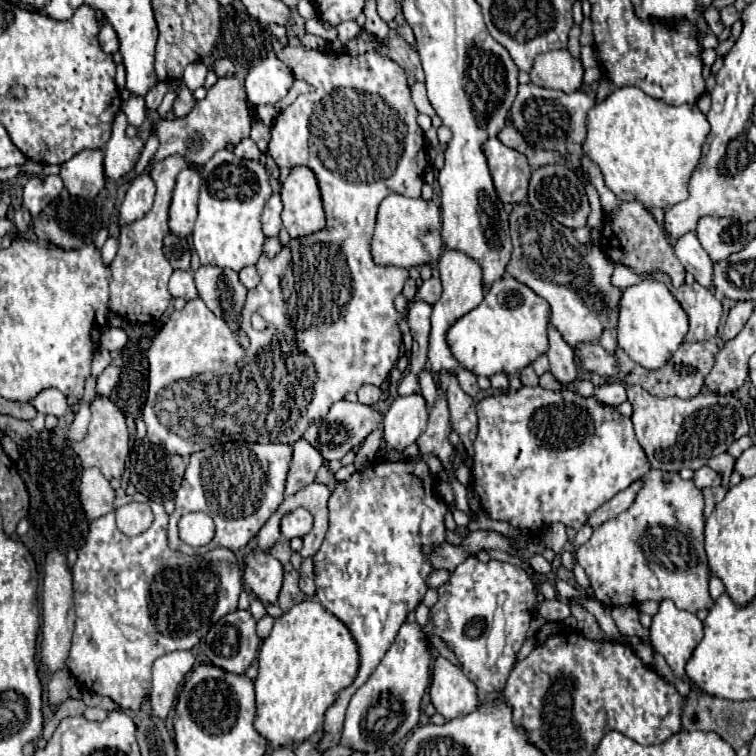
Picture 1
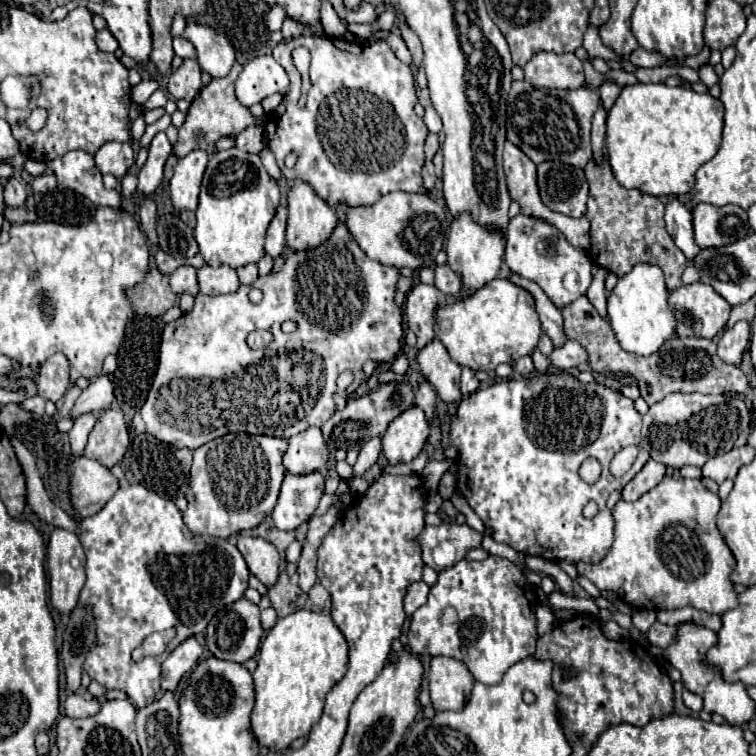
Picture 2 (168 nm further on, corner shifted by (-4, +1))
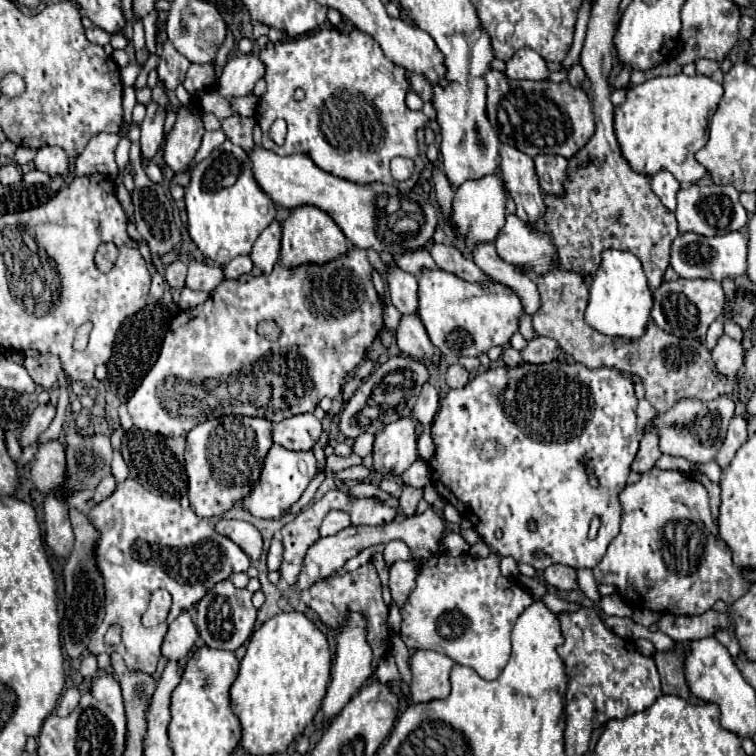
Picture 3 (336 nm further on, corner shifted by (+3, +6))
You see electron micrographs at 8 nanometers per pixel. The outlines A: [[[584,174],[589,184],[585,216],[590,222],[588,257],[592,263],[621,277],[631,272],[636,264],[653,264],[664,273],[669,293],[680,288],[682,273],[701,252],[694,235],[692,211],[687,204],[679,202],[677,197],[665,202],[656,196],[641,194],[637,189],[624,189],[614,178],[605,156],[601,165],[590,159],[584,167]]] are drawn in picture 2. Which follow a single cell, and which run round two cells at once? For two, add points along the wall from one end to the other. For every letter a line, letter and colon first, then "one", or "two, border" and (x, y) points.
A: two, border (666, 202), (663, 215), (665, 230), (690, 263)

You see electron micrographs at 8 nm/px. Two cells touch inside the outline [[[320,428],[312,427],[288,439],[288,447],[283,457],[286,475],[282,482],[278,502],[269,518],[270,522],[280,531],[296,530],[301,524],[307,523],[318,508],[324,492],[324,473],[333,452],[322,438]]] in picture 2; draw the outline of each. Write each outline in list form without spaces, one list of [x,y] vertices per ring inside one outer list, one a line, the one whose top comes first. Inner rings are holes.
[[[312,427],[288,439],[283,457],[285,470],[292,475],[325,473],[333,452],[322,438],[320,428]]]
[[[286,471],[278,502],[269,518],[280,531],[296,530],[307,523],[318,508],[324,492],[324,474],[292,475]]]

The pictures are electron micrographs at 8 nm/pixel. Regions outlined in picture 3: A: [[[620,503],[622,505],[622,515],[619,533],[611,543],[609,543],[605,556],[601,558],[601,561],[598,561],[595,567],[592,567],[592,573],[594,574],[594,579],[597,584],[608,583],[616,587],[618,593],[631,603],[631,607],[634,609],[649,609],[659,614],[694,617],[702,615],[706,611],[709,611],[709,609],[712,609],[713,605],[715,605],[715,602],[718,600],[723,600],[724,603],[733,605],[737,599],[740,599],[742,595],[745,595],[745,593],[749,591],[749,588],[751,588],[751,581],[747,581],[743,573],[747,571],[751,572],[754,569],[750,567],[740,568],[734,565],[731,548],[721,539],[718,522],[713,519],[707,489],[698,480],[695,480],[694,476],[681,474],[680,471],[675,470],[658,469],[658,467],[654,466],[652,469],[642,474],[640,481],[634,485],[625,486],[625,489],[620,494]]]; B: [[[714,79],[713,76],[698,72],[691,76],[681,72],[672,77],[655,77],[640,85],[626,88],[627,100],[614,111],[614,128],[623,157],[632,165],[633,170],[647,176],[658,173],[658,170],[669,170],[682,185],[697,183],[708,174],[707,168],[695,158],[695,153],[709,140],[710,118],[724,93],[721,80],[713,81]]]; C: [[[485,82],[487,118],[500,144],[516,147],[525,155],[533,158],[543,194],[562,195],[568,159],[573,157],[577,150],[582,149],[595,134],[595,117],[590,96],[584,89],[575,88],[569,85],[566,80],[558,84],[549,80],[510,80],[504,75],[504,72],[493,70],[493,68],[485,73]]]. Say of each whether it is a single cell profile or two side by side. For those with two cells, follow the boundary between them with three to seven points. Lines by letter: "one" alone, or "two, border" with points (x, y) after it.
A: one
B: one
C: two, border (533, 158), (537, 154), (547, 153), (560, 154), (567, 160)

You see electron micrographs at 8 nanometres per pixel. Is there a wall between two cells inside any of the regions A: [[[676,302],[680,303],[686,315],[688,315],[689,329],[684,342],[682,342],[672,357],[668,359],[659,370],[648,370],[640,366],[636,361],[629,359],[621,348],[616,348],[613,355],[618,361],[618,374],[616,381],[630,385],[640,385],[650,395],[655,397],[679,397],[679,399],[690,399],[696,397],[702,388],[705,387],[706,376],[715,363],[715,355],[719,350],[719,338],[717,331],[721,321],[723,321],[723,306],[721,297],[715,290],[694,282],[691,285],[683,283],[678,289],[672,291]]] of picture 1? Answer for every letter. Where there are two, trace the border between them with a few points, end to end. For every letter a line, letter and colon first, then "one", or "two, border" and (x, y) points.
A: two, border (716, 338), (712, 337), (707, 340), (693, 342), (684, 340)

